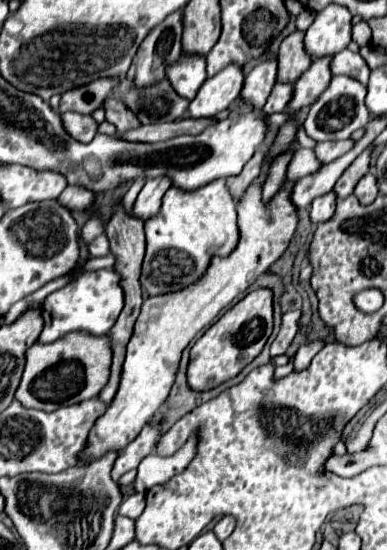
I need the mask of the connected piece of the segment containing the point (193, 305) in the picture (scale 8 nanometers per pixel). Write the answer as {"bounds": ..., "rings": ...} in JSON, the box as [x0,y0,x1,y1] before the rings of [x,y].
{"bounds":[80,181,298,465],"rings":[[[286,181],[282,191],[268,205],[264,205],[260,185],[254,183],[238,201],[238,247],[224,259],[214,257],[206,275],[194,285],[176,293],[148,297],[144,301],[134,335],[128,343],[118,393],[114,395],[106,413],[98,417],[94,429],[90,429],[90,441],[86,441],[86,453],[82,453],[80,461],[82,465],[102,457],[102,453],[108,451],[120,453],[134,437],[138,437],[142,427],[166,401],[184,347],[196,337],[200,329],[210,325],[236,295],[246,291],[262,273],[266,273],[268,267],[286,251],[298,223],[296,207],[290,203],[290,187],[292,185]]]}

